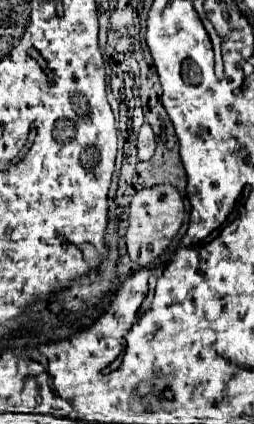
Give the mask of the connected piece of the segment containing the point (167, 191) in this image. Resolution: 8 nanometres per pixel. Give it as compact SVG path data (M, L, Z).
M158 184L152 188L138 190L130 202L130 224L126 232L126 246L130 260L140 266L148 268L172 242L176 232L180 230L184 220L184 204L178 190L170 184Z

